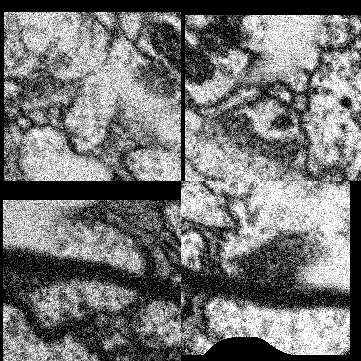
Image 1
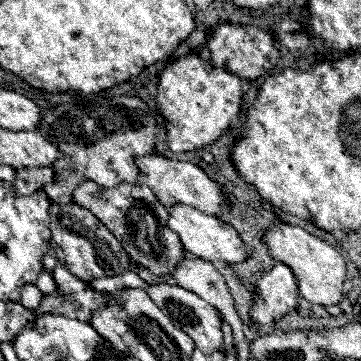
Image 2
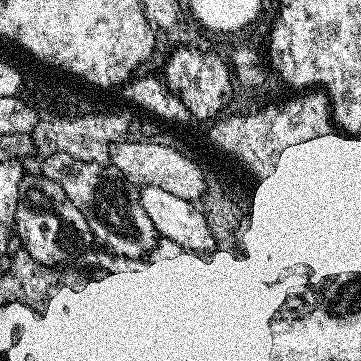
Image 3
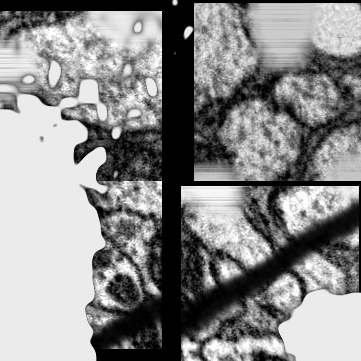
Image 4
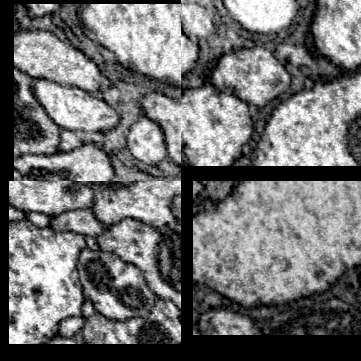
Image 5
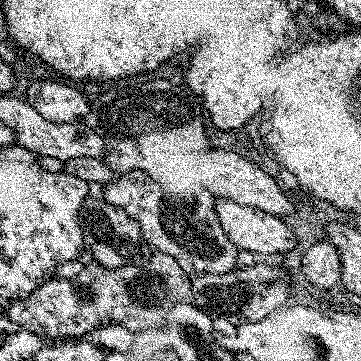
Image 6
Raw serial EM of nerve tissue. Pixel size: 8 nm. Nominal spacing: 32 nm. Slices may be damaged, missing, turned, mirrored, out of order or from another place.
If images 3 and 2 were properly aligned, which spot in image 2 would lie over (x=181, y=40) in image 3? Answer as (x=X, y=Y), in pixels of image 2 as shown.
(x=220, y=17)

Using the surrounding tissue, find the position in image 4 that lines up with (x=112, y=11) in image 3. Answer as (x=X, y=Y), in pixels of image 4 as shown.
(x=217, y=26)

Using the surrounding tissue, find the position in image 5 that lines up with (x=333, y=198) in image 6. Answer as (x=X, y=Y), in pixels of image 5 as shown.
(x=153, y=72)

